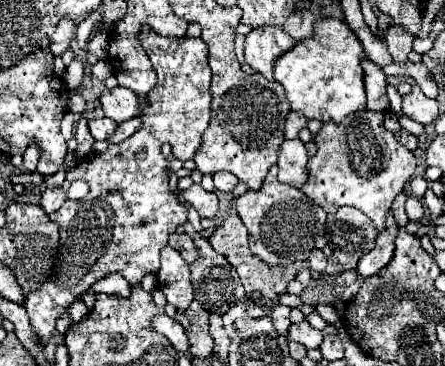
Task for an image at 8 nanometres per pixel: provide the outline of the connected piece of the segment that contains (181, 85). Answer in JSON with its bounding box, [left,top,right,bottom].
[24,25,212,343]

